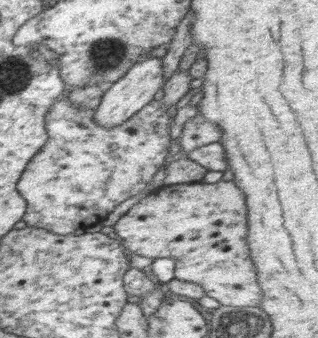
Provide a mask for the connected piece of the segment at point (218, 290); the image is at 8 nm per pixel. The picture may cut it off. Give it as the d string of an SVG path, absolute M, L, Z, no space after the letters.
M233 180L198 185L163 184L133 205L118 219L113 229L127 251L153 260L160 257L176 259L175 279L196 283L221 306L237 310L242 307L260 307L263 299L257 272L249 255L247 214L244 193Z

